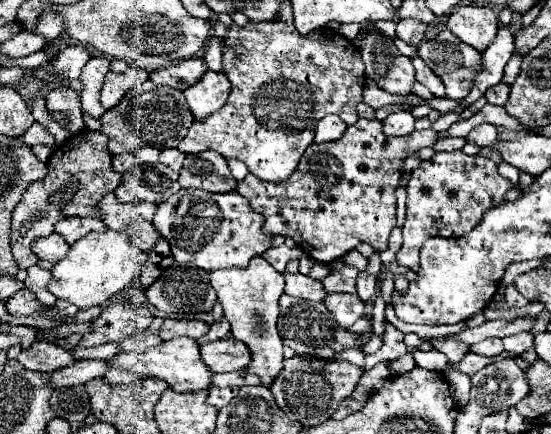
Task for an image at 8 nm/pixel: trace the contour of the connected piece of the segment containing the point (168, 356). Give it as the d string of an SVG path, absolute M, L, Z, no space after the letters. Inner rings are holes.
M172 338L168 342L162 342L160 346L148 348L146 352L118 352L108 360L108 370L104 372L106 384L130 384L144 378L162 378L170 384L176 392L196 392L202 388L210 388L212 372L200 358L200 350L196 340L192 338Z

